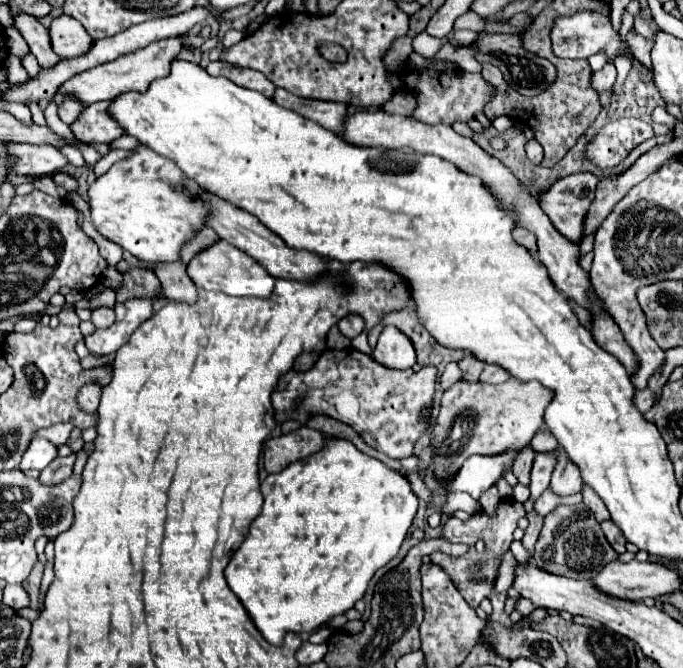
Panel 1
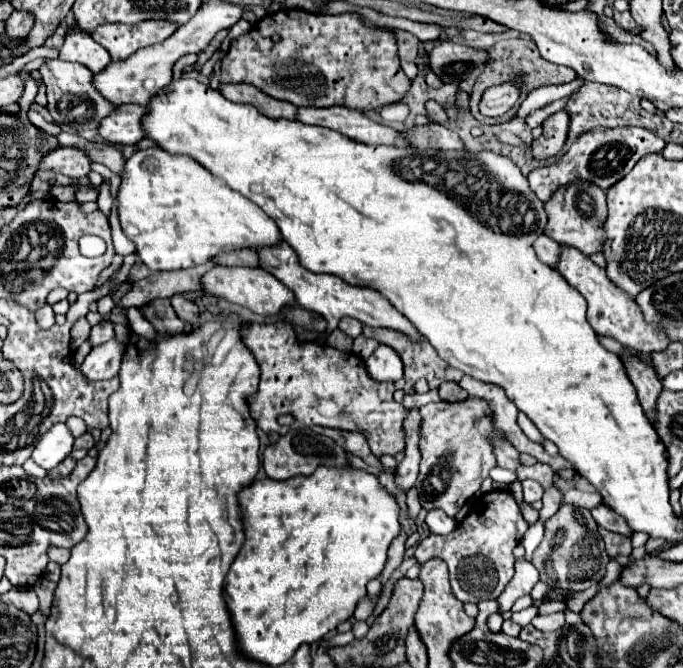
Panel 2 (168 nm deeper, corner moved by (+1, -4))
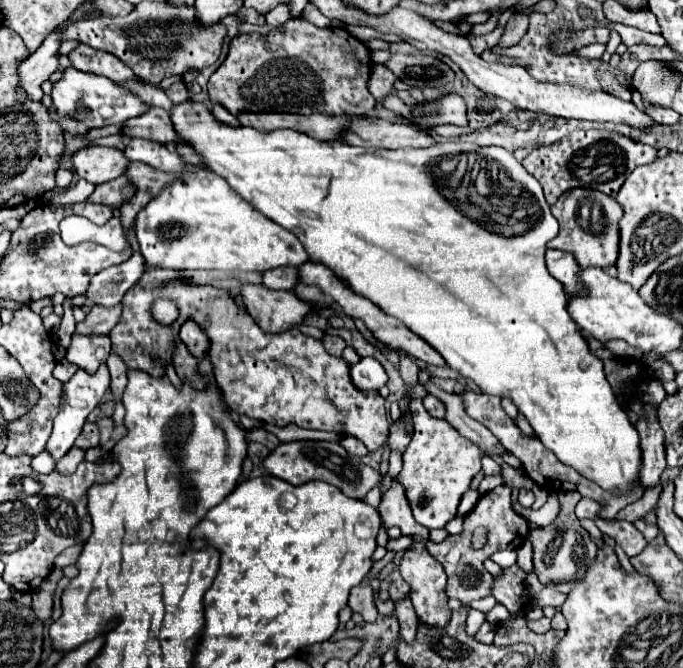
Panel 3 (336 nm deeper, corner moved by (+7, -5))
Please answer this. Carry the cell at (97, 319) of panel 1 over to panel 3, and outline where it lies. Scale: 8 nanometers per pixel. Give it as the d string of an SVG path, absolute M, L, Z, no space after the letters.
M72 335L72 343L66 351L66 359L88 373L96 371L110 355L112 341L108 335Z

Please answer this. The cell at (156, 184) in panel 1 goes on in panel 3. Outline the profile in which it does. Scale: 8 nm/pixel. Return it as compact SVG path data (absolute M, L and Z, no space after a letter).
M144 139L128 141L124 155L158 171L178 175L136 215L134 233L146 265L176 271L242 269L262 273L282 265L298 267L308 261L304 247L300 247L300 241L290 231L284 231L280 225L260 215L250 203L244 203L244 199L240 199L228 183L210 169L186 163L178 153L170 153L164 145Z

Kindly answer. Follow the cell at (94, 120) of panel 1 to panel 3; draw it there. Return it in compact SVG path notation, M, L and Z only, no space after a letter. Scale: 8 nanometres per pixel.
M150 107L146 113L132 117L126 121L122 129L122 137L126 139L148 139L158 143L176 143L176 133L172 131L172 121L168 119L168 111L162 107Z

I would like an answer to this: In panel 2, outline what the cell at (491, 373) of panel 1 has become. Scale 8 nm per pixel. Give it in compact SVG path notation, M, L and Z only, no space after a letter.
M464 376L460 380L460 386L468 392L468 396L474 396L474 398L480 398L480 400L486 400L490 410L492 410L492 422L494 422L494 428L504 432L504 438L518 450L518 452L526 452L530 456L534 456L538 462L542 464L548 464L552 468L552 472L562 472L564 468L570 468L570 470L576 470L574 466L570 466L570 462L566 462L560 454L558 456L548 456L544 452L544 448L532 440L528 440L522 430L518 428L516 424L516 414L518 414L518 408L506 398L504 390L494 386L494 384L486 384L486 382L478 382L476 378L470 378L470 376Z

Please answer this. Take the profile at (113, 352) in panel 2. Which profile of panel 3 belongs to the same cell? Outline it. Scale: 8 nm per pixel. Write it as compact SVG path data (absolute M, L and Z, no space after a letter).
M100 365L96 373L88 373L84 369L78 369L74 373L74 377L68 383L64 383L60 413L54 419L54 429L52 429L48 443L46 443L46 451L52 455L54 461L60 461L62 455L74 445L76 437L82 431L82 425L86 423L86 417L96 409L96 405L102 401L102 397L106 395L108 389L110 389L110 373L108 373L106 365Z

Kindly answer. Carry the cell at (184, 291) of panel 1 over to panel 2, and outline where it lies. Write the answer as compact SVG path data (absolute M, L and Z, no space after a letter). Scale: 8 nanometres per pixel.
M178 294L178 296L172 298L172 306L174 306L174 310L176 310L176 314L178 314L180 320L190 322L190 324L196 324L198 322L200 310L198 310L196 302L190 302L190 300L186 300L184 296Z

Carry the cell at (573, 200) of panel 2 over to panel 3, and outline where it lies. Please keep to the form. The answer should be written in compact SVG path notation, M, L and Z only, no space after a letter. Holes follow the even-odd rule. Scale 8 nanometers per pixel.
M576 187L562 195L554 205L552 205L552 215L560 223L558 235L548 241L548 247L568 251L574 255L574 259L580 263L580 267L608 267L614 265L616 261L616 243L618 243L618 221L620 221L620 205L600 193L592 191L586 187ZM600 207L600 215L592 215L592 211Z

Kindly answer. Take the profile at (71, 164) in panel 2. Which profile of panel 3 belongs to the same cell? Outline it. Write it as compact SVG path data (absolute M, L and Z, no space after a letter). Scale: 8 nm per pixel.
M84 147L74 151L70 161L78 177L96 185L120 177L128 165L124 153L114 147Z

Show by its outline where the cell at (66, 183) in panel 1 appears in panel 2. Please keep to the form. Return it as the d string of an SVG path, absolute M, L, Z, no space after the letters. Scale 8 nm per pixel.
M76 184L76 200L78 202L96 202L98 200L98 190L92 186Z

